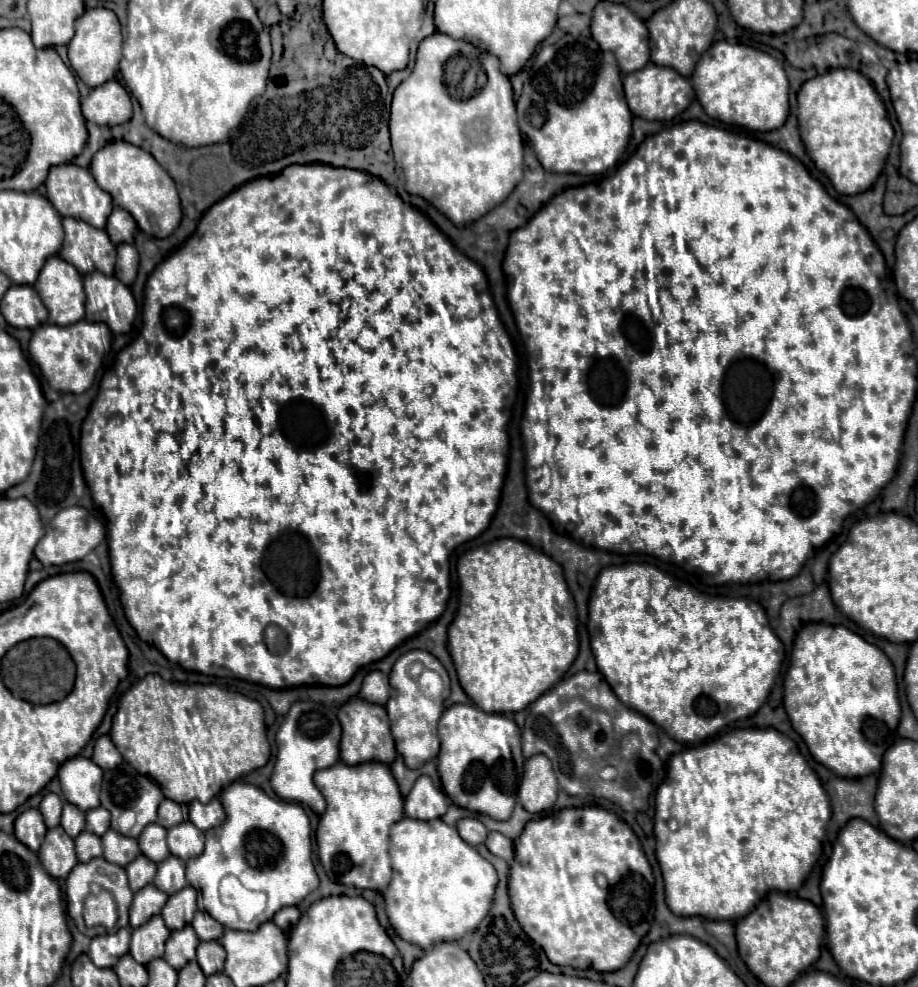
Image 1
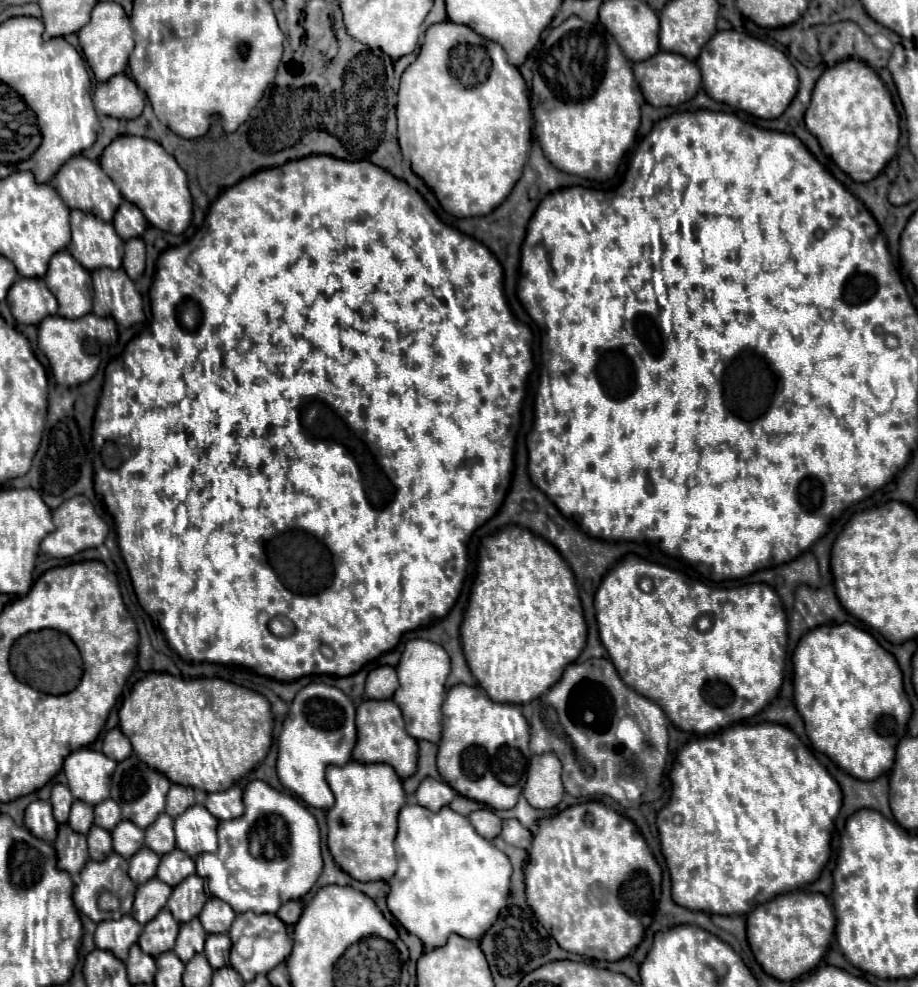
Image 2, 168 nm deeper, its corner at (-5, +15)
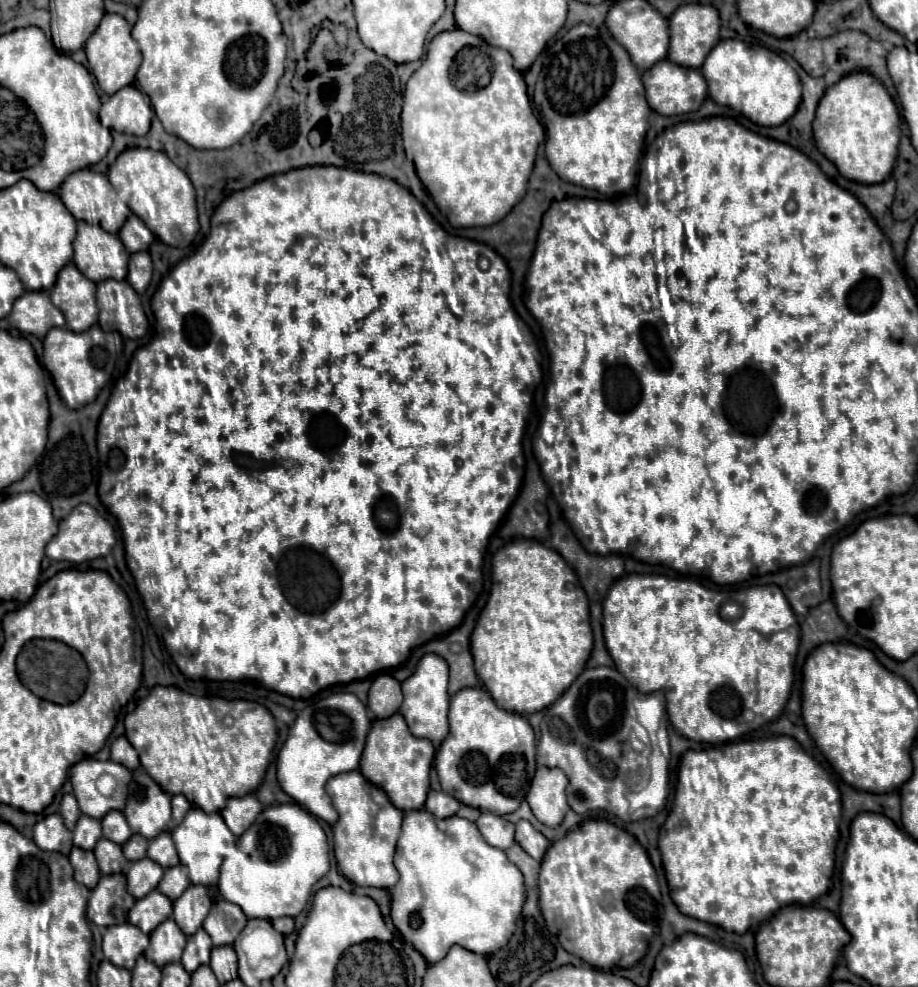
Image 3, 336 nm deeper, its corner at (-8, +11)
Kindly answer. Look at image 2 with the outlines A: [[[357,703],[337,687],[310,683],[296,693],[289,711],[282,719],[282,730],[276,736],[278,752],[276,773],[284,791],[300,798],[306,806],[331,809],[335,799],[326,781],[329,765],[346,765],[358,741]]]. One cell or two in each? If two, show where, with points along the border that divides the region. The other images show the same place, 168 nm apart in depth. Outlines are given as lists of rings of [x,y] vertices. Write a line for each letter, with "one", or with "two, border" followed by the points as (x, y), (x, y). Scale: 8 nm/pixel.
A: one

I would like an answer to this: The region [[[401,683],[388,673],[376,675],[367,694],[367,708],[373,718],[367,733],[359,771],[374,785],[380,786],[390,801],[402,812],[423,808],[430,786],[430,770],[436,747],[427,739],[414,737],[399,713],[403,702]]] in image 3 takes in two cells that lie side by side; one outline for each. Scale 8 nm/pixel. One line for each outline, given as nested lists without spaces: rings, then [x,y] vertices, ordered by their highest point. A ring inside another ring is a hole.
[[[380,673],[371,682],[366,706],[371,718],[385,720],[399,712],[402,700],[401,683],[388,673]]]
[[[399,712],[385,720],[373,718],[367,733],[359,771],[374,785],[380,786],[390,801],[402,812],[423,808],[430,786],[430,770],[436,747],[427,739],[414,737]]]

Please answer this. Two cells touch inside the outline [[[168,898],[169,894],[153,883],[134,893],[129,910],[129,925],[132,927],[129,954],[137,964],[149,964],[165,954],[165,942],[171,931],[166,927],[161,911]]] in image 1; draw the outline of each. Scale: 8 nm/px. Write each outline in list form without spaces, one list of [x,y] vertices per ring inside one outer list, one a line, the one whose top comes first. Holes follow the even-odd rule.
[[[153,883],[140,888],[134,893],[134,899],[129,910],[129,925],[137,928],[150,917],[161,915],[163,905],[168,901],[169,894],[156,888]]]
[[[162,915],[150,917],[131,932],[129,954],[137,964],[149,964],[151,960],[163,957],[165,942],[171,931],[166,927]]]

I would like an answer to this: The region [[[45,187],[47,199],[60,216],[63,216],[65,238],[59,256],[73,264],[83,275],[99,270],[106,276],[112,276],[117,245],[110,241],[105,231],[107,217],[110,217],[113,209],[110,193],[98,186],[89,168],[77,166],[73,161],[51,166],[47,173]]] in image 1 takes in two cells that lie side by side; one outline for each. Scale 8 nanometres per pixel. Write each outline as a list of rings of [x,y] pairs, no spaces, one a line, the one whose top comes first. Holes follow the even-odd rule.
[[[73,161],[51,166],[47,173],[45,187],[47,199],[60,216],[85,220],[87,224],[94,225],[94,228],[105,229],[107,217],[110,217],[113,209],[112,197],[109,192],[98,186],[89,168],[77,166]]]
[[[71,216],[63,217],[62,225],[65,238],[59,256],[73,264],[83,275],[93,270],[99,270],[106,276],[114,274],[117,245],[110,241],[105,229],[94,228],[94,225],[87,224],[85,220]]]

